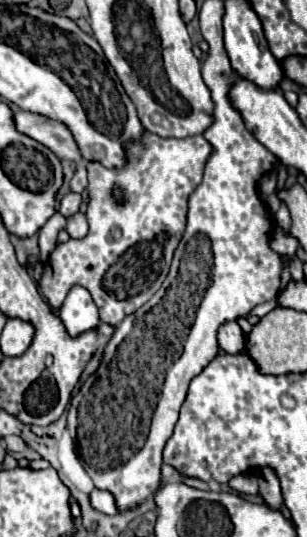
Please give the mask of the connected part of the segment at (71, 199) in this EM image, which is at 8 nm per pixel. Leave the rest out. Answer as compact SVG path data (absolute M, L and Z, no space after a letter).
M67 192L59 200L59 212L67 218L67 216L71 216L71 214L75 214L79 210L79 204L81 204L81 196L75 194L75 192Z

